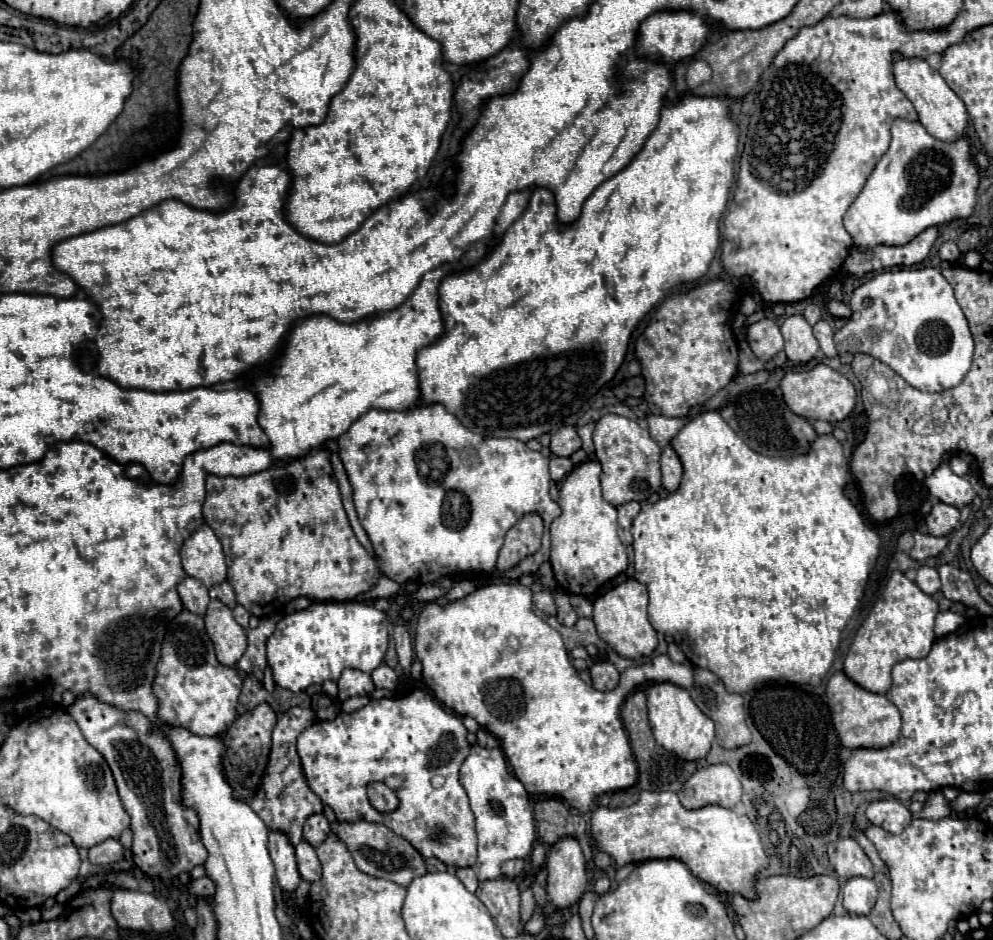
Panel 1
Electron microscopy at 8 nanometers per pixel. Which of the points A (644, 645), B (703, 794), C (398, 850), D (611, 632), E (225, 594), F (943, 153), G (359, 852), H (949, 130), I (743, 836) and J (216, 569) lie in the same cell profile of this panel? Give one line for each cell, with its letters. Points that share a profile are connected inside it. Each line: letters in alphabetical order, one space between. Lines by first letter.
A D
B
C G
E
F
H
I
J

